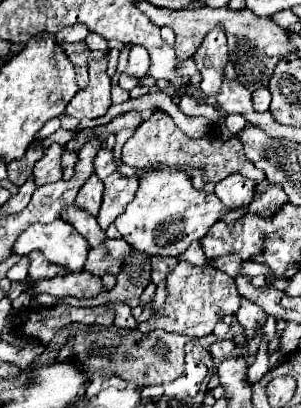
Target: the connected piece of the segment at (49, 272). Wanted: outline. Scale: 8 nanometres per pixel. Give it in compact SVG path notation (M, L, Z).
M40 251L28 253L28 259L30 259L28 277L32 277L32 279L52 279L52 277L66 274L66 269L60 269L58 265L44 261L44 255Z

